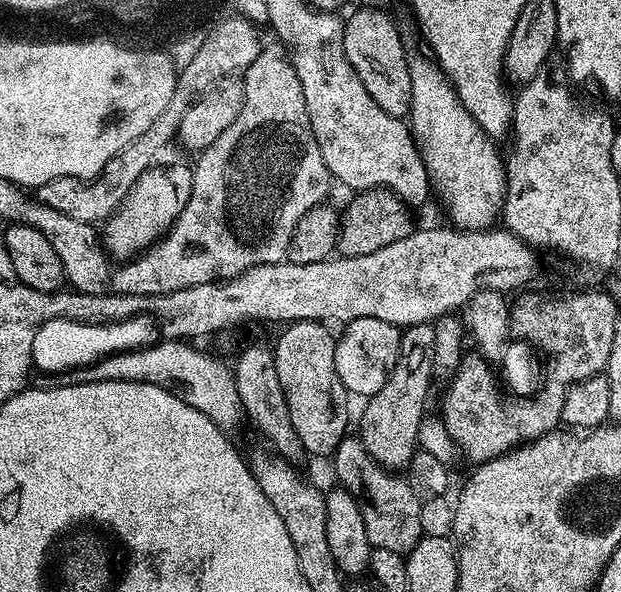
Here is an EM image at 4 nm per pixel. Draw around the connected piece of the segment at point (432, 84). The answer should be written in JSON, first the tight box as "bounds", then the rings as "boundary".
{"bounds":[405,46,505,231],"boundary":[[[410,46],[405,53],[407,73],[411,73],[411,105],[407,122],[413,133],[413,142],[421,154],[421,160],[429,174],[431,191],[441,198],[445,211],[449,214],[448,222],[454,228],[463,231],[484,231],[498,222],[505,205],[505,163],[503,155],[497,152],[498,144],[490,139],[482,127],[467,113],[467,109],[459,101],[453,82],[446,77],[443,69],[437,64],[432,54]]]}

